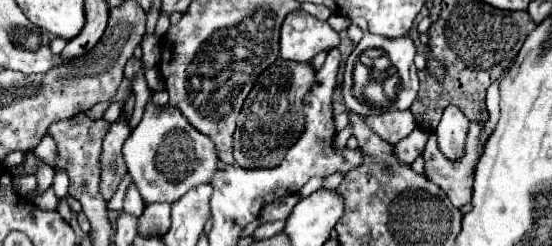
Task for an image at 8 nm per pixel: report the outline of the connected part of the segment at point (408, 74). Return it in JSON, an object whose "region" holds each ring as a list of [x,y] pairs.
{"region":[[[363,17],[359,19],[353,19],[351,23],[355,23],[362,27],[364,32],[363,39],[359,41],[359,45],[355,47],[355,51],[351,53],[351,59],[347,61],[347,67],[345,67],[345,83],[343,83],[343,91],[349,93],[351,91],[351,85],[347,85],[347,77],[353,77],[353,65],[357,61],[357,55],[365,49],[383,49],[389,57],[389,61],[393,61],[393,65],[397,67],[397,73],[401,77],[401,91],[393,103],[393,109],[409,109],[411,103],[415,101],[417,97],[417,89],[419,89],[419,77],[417,77],[417,67],[413,63],[415,55],[417,55],[417,49],[415,49],[415,43],[411,37],[393,37],[393,39],[387,39],[387,37],[375,37],[373,33],[370,33],[367,28],[367,21]]]}

